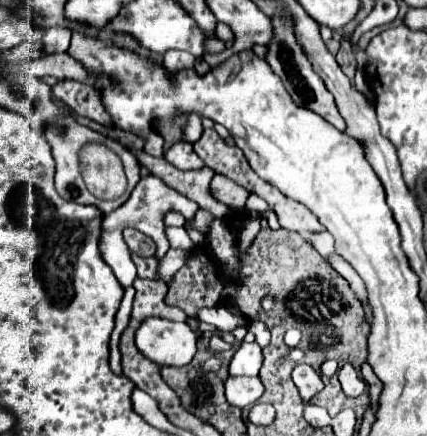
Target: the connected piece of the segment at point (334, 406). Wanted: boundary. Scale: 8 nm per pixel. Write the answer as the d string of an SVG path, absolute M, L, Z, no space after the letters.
M325 377L325 389L321 393L317 393L311 403L321 405L329 411L329 415L337 415L345 405L347 405L347 395L341 389L341 383L337 381L337 377Z

